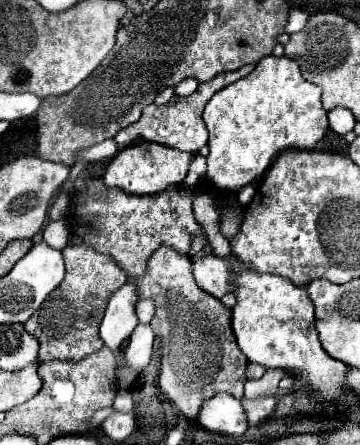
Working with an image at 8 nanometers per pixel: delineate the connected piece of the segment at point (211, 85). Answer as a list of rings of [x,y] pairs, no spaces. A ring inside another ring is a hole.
[[[245,64],[241,66],[239,70],[235,72],[223,72],[223,74],[217,74],[215,78],[211,78],[209,82],[201,82],[199,88],[191,94],[191,96],[173,96],[167,104],[163,106],[157,106],[157,104],[149,104],[145,106],[143,110],[143,116],[133,124],[133,126],[127,126],[125,130],[121,130],[117,136],[115,136],[115,142],[119,144],[119,148],[135,142],[135,140],[149,140],[149,142],[159,142],[159,144],[165,144],[165,146],[171,146],[171,148],[177,148],[181,152],[189,152],[189,154],[197,154],[199,148],[203,148],[207,144],[207,128],[205,128],[205,122],[201,118],[203,114],[203,108],[205,104],[211,100],[211,96],[215,92],[219,92],[221,88],[229,86],[231,82],[247,76],[255,66],[253,64]]]

